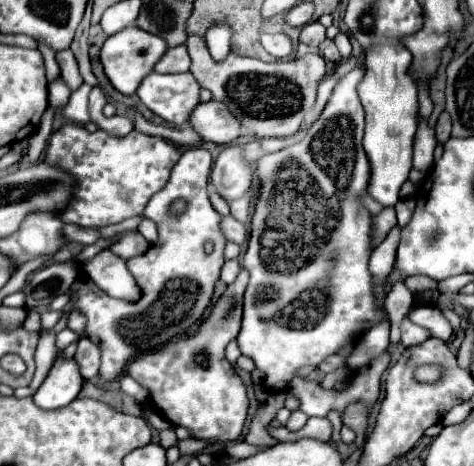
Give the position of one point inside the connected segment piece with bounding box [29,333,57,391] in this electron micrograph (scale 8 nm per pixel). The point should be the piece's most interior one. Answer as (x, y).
(46, 351)

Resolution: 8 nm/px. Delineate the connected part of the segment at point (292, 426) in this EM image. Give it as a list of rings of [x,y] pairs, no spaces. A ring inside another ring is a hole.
[[[293,411],[285,427],[287,427],[289,431],[299,431],[305,423],[307,423],[307,415],[305,415],[303,411]]]

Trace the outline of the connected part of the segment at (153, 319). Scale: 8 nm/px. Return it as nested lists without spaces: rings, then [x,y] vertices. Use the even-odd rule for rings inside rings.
[[[191,147],[183,151],[181,159],[171,171],[167,185],[151,197],[143,215],[153,220],[159,228],[159,245],[151,245],[143,255],[131,257],[127,269],[141,287],[141,299],[127,303],[105,295],[91,281],[77,281],[69,293],[77,295],[73,311],[85,315],[85,337],[101,349],[99,377],[103,381],[115,381],[121,377],[123,367],[143,351],[161,349],[175,337],[187,335],[193,325],[199,325],[205,309],[213,299],[215,283],[223,267],[225,237],[219,229],[219,213],[211,209],[207,197],[207,179],[212,166],[212,156],[203,147]],[[183,199],[187,203],[181,215],[171,213],[173,201]],[[213,241],[213,253],[203,253],[203,243]]]

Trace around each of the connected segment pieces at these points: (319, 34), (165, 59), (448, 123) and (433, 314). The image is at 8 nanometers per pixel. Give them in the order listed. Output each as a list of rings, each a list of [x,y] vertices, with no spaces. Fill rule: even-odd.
[[[315,21],[315,23],[311,23],[305,25],[300,32],[299,41],[305,44],[311,45],[319,45],[321,41],[325,39],[325,27],[319,23],[319,21]]]
[[[185,45],[169,47],[155,65],[155,71],[159,73],[183,73],[187,69],[189,69],[189,55]]]
[[[443,111],[435,126],[437,143],[444,144],[451,137],[452,120],[446,111]]]
[[[417,305],[411,313],[409,313],[409,319],[431,331],[431,337],[437,337],[441,341],[449,341],[453,329],[451,329],[451,323],[441,315],[441,311],[437,307],[429,307],[429,305]]]

